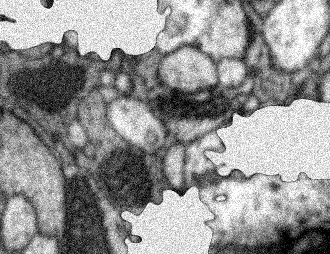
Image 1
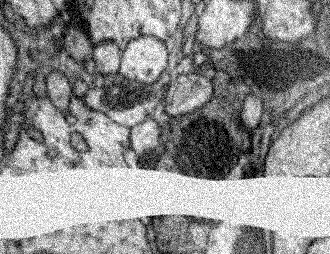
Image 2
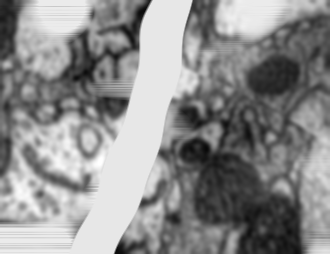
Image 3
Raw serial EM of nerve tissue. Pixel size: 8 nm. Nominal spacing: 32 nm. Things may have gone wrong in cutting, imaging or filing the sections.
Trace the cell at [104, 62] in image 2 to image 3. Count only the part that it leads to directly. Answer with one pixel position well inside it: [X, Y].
[103, 75]

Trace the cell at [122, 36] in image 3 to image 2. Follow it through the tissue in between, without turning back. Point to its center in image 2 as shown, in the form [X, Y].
[144, 60]

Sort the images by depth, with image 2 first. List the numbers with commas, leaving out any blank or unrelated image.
2, 1, 3

